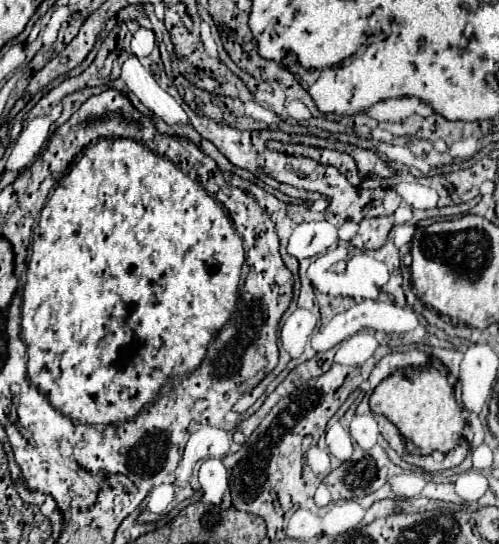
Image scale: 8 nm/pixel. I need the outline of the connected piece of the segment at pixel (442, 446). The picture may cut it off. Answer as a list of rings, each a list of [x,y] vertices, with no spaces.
[[[406,367],[384,379],[370,397],[370,409],[374,413],[380,413],[388,417],[402,433],[406,441],[412,441],[422,453],[448,453],[456,449],[458,441],[462,439],[462,430],[466,425],[466,419],[462,417],[462,411],[456,403],[454,389],[448,383],[446,375],[442,375],[438,369],[414,369]]]

